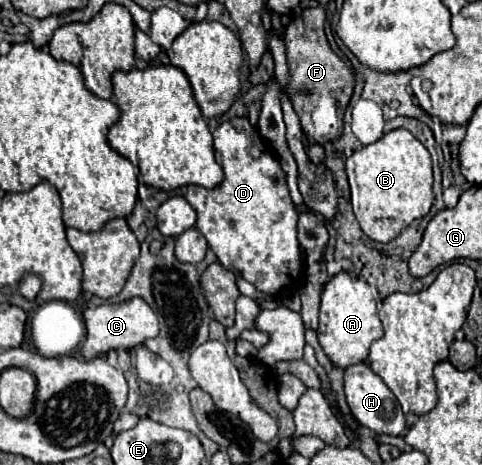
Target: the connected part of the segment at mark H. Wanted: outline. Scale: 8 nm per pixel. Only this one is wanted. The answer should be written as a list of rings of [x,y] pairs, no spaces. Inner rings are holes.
[[[353,364],[345,370],[345,396],[355,420],[375,434],[389,434],[401,436],[405,430],[405,416],[401,412],[401,404],[393,396],[393,392],[385,386],[385,382],[365,364]]]

